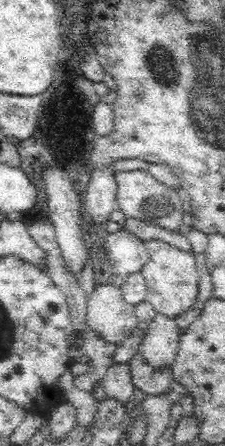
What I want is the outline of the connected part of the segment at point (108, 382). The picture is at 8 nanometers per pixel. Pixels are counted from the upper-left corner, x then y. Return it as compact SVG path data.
M116 363L107 370L100 380L107 399L113 399L122 405L132 401L135 386L132 382L132 367L130 364Z

